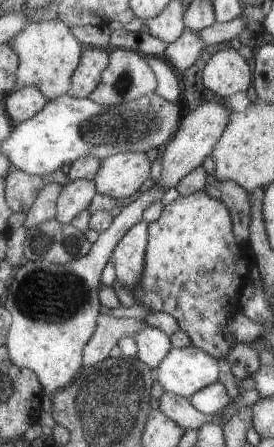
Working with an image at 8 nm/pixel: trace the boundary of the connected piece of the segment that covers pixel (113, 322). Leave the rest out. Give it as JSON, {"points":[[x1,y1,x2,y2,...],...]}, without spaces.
{"points":[[103,313,98,318,94,334,86,342,82,350,82,366,90,367,108,357,109,351,115,346,120,338,134,337,141,329,145,329,146,322,143,319,130,317,110,317]]}

